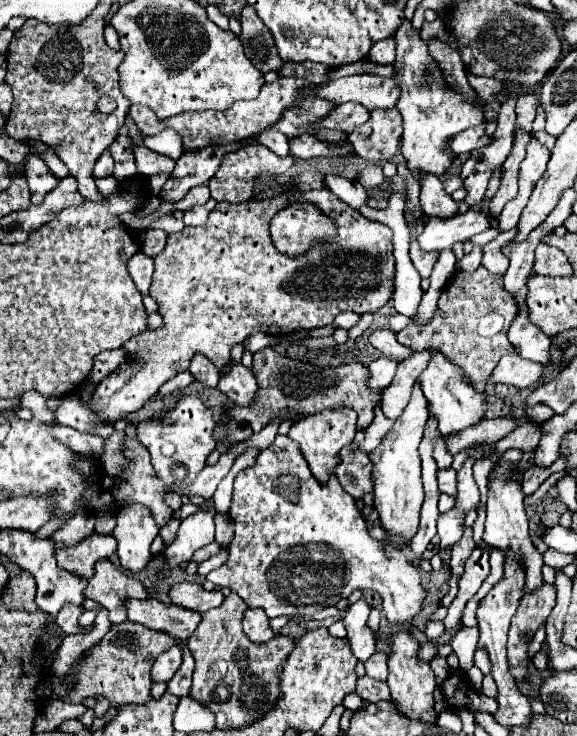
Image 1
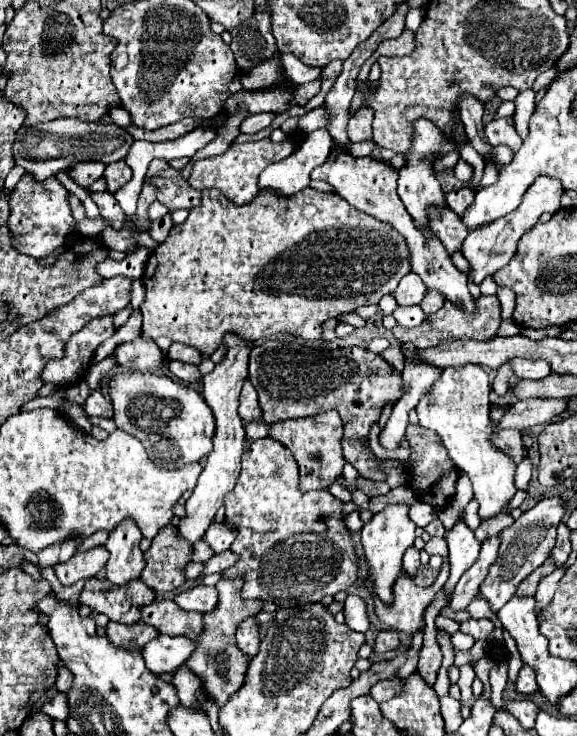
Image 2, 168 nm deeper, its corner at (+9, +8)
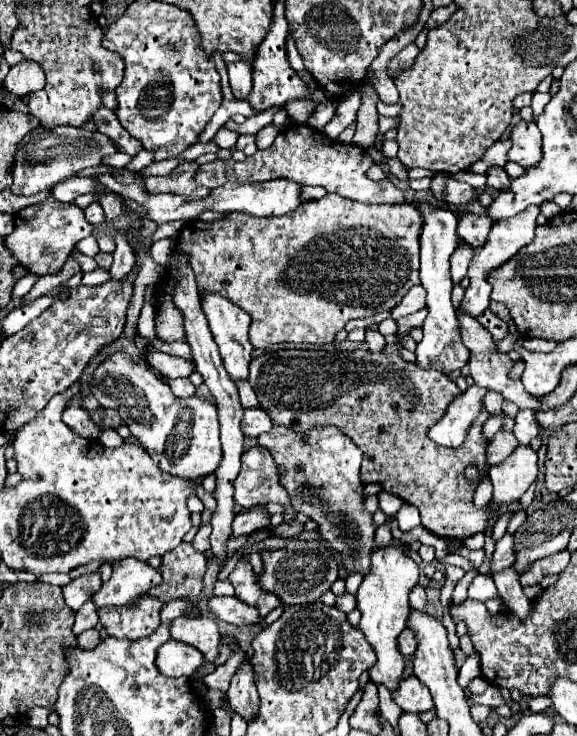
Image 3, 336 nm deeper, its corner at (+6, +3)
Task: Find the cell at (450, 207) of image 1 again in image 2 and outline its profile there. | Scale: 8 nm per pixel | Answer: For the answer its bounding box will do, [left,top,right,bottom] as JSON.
[428,206,468,254]

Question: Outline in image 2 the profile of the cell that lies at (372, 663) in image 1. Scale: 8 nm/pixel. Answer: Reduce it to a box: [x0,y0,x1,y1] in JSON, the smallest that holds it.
[372,630,398,654]

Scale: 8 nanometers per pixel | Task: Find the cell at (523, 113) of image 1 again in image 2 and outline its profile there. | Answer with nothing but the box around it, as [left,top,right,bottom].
[492,146,514,166]

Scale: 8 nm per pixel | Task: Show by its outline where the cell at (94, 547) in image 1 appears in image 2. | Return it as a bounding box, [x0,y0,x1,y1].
[54,546,108,586]

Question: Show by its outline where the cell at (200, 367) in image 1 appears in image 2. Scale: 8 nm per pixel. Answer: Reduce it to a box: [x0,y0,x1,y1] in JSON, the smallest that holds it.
[170,362,202,382]

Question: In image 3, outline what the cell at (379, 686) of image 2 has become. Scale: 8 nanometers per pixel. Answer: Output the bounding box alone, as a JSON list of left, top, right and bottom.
[391,677,433,713]

